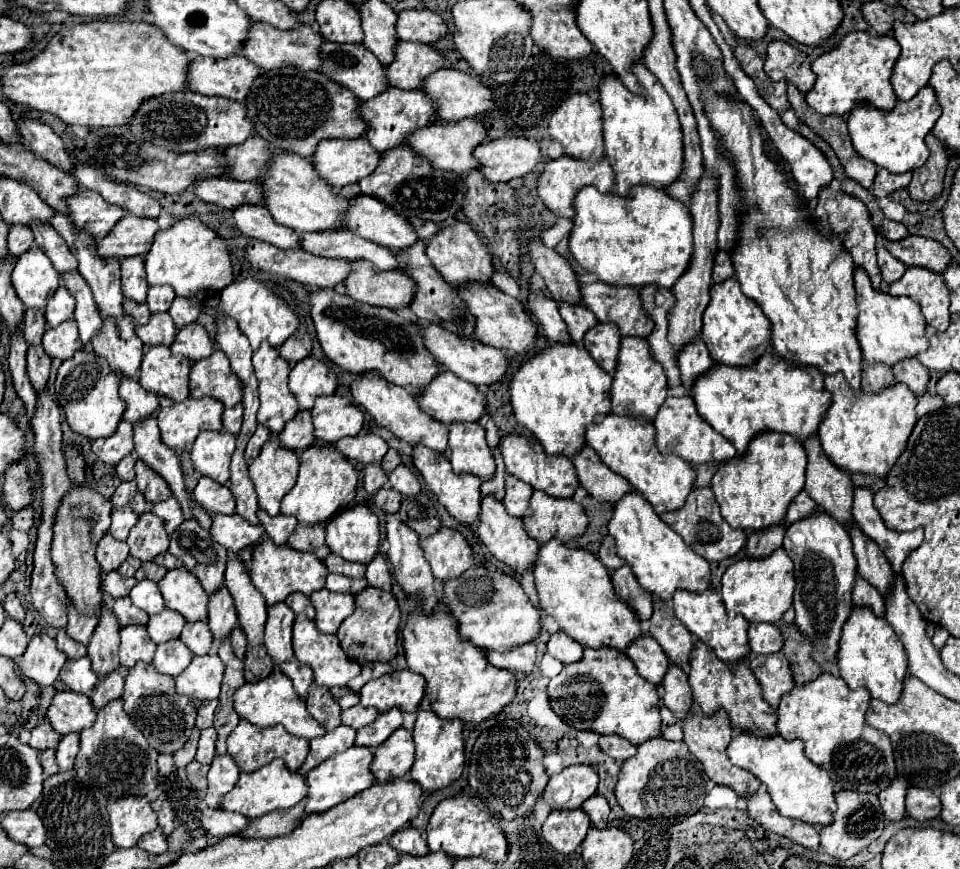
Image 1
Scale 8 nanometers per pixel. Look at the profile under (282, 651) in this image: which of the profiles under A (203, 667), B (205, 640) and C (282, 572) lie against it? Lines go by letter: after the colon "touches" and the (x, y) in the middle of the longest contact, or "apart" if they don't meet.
A: apart
B: apart
C: touches (275, 603)

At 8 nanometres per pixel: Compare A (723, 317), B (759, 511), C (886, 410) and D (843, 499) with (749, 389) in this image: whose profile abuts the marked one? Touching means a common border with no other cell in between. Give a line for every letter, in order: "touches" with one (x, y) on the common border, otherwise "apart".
A: touches (728, 364)
B: touches (770, 432)
C: touches (829, 407)
D: touches (808, 438)

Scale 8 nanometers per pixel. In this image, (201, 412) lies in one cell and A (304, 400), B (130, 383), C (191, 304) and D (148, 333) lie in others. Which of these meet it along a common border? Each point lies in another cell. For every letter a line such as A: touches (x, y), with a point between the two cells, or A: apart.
A: apart
B: touches (158, 405)
C: apart
D: apart

